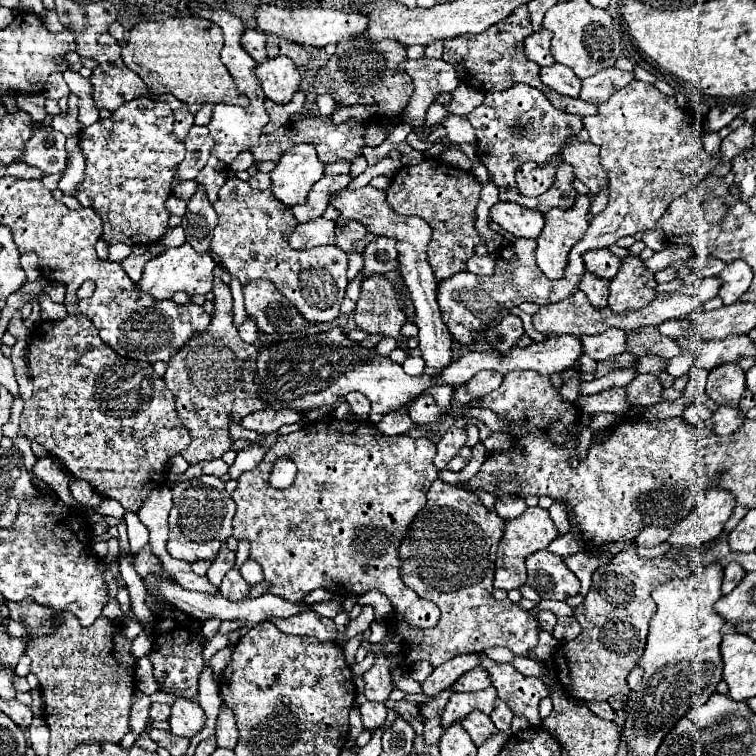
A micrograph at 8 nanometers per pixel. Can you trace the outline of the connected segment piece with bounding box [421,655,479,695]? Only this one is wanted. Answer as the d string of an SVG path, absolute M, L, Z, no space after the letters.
M477 655L453 657L451 661L445 661L443 665L433 669L433 673L421 683L421 693L423 695L439 693L441 689L451 687L463 673L467 673L469 669L473 669L477 665L479 665L479 657Z

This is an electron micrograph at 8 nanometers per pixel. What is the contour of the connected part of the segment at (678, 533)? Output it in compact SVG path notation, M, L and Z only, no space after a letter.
M711 489L699 501L699 505L671 527L667 543L671 545L703 545L715 539L723 531L723 523L729 519L735 507L735 499L725 489Z

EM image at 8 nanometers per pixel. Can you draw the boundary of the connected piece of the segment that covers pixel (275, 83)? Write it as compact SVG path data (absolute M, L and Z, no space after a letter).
M283 55L257 65L255 77L261 81L265 97L275 103L287 103L301 83L295 63Z

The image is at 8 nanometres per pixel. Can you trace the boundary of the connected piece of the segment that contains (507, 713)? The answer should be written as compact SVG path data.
M495 701L495 711L491 713L491 719L493 719L493 723L495 723L495 727L501 731L501 733L505 733L505 735L511 735L511 721L513 721L513 713L511 713L511 709L507 709L505 705L503 705L503 701Z

